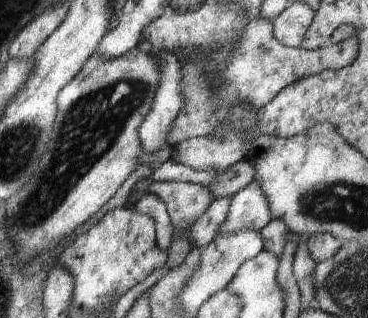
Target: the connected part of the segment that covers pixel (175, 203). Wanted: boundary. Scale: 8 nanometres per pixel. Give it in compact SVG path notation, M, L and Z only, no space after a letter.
M151 181L142 191L133 191L129 195L126 205L133 206L146 193L155 194L161 200L170 219L172 238L170 246L166 249L166 266L169 270L181 267L188 253L195 247L188 237L190 234L189 228L195 220L198 220L205 213L205 210L207 210L214 200L214 195L208 189L196 183Z

